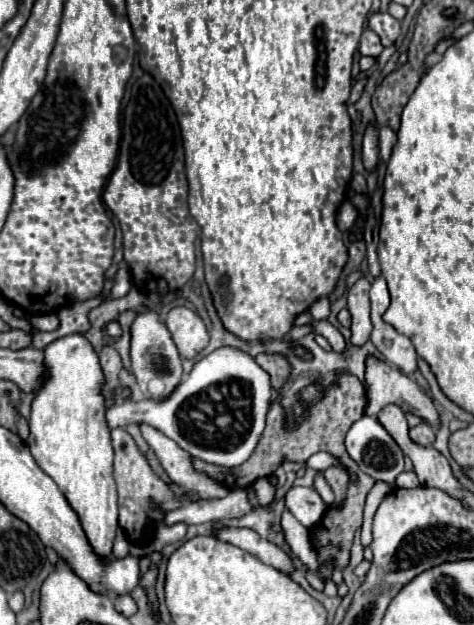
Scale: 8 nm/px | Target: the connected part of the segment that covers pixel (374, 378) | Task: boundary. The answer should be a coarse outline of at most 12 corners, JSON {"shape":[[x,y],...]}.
{"shape":[[367,362],[367,414],[397,404],[439,430],[435,402],[401,370]]}

